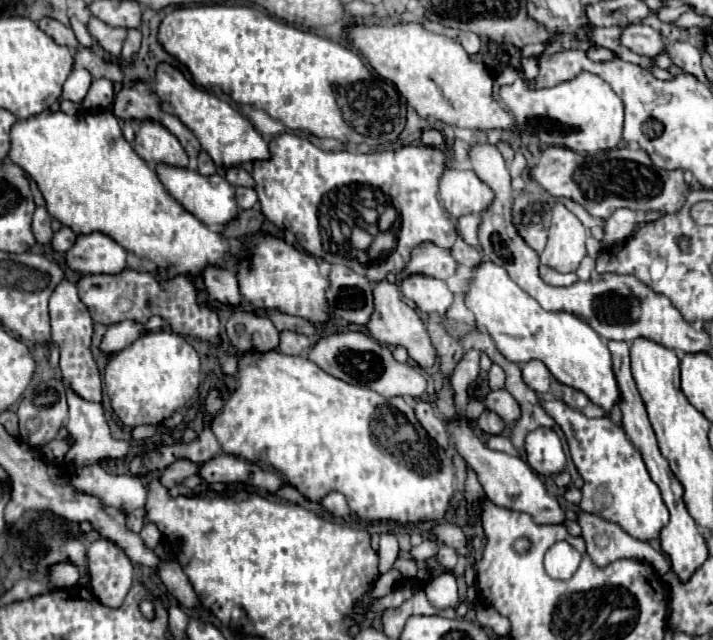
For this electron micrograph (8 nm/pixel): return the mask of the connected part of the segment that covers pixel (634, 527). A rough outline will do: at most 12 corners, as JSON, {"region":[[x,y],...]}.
{"region":[[555,398],[585,486],[579,508],[641,542],[669,522],[623,428]]}

